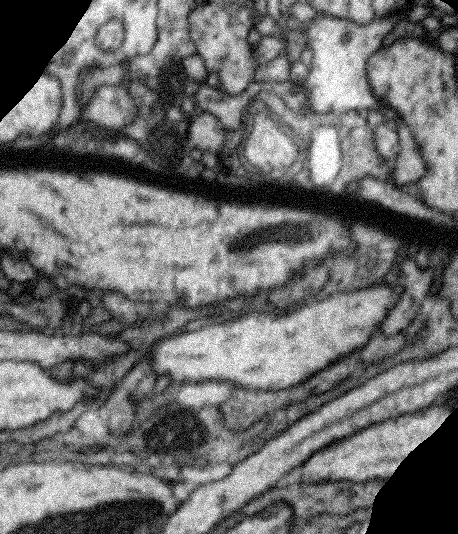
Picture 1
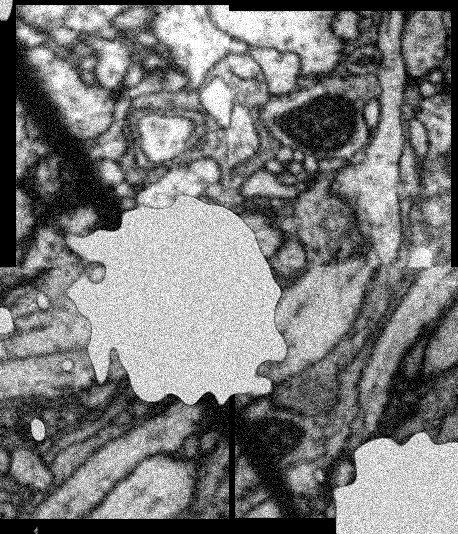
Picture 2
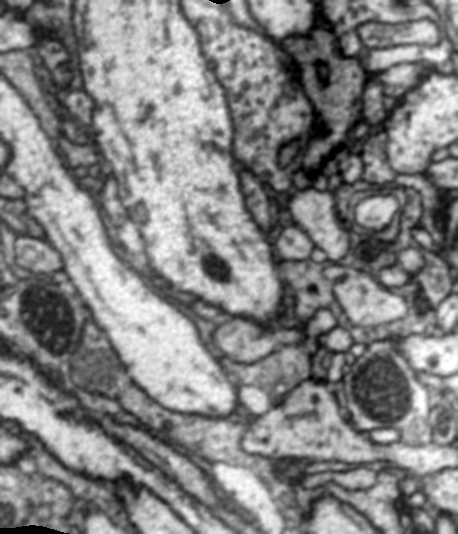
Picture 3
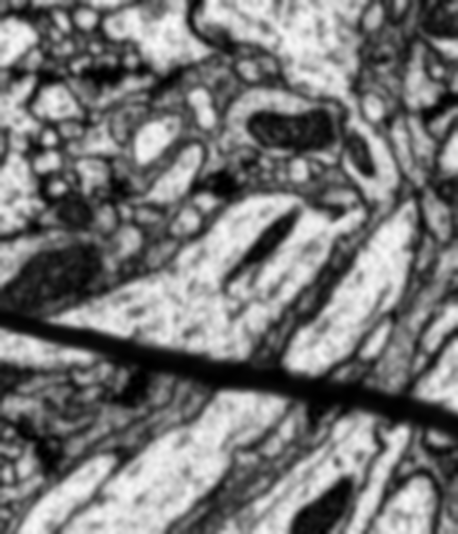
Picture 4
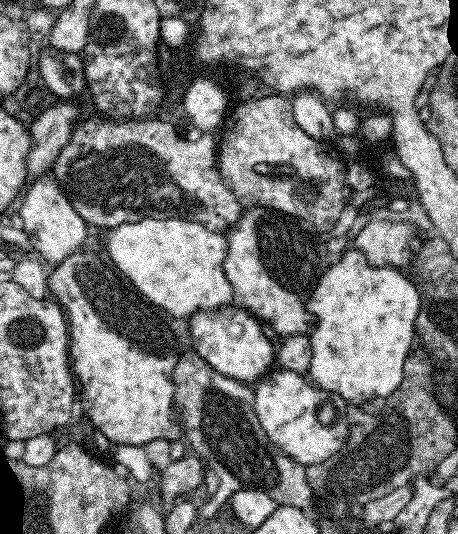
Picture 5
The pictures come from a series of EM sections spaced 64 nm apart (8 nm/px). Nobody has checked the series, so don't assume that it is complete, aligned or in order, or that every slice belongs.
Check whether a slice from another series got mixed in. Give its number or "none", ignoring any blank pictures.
5

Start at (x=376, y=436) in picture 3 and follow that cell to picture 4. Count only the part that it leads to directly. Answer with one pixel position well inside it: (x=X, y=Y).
(x=373, y=107)

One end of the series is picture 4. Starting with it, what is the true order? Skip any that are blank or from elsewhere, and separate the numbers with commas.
4, 1, 2, 3

